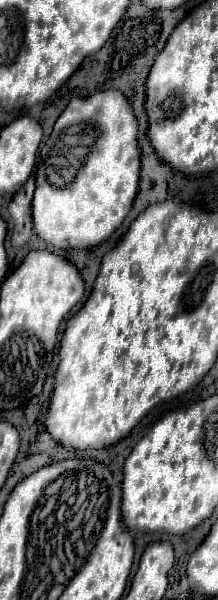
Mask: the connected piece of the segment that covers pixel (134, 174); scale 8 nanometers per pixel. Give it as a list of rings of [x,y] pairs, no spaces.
[[[119,90],[95,92],[89,98],[73,98],[57,118],[39,156],[35,172],[37,188],[33,196],[33,232],[55,248],[83,250],[105,242],[131,210],[139,188],[141,152],[137,146],[137,118],[129,100]]]

